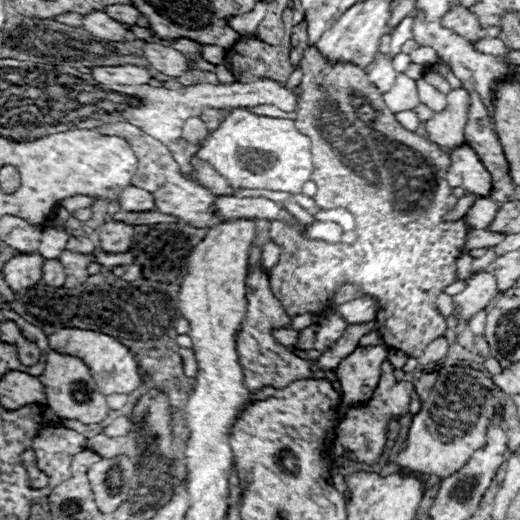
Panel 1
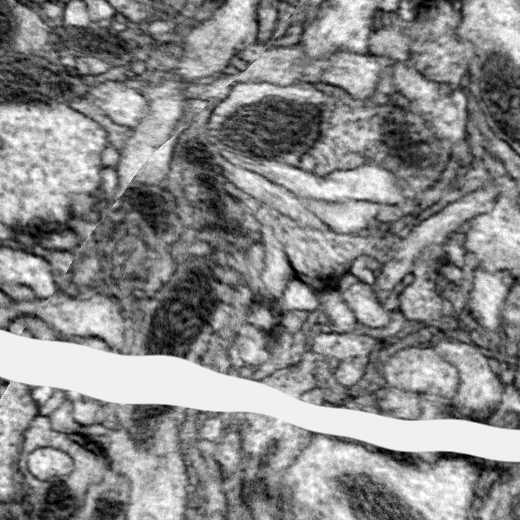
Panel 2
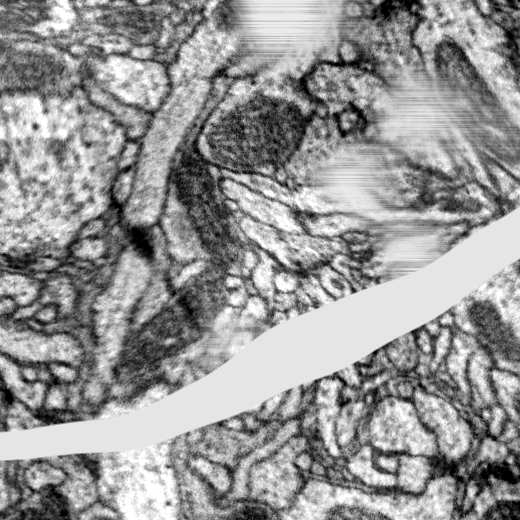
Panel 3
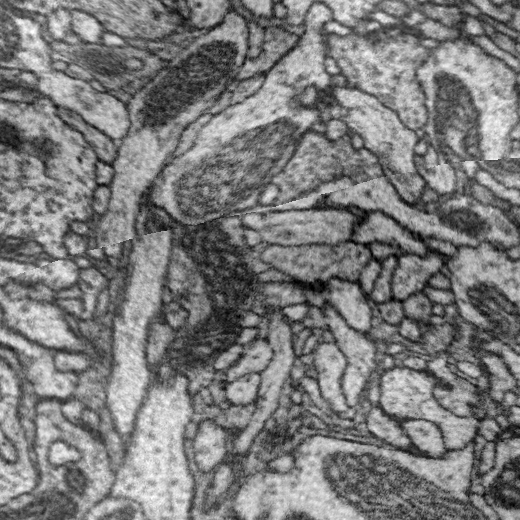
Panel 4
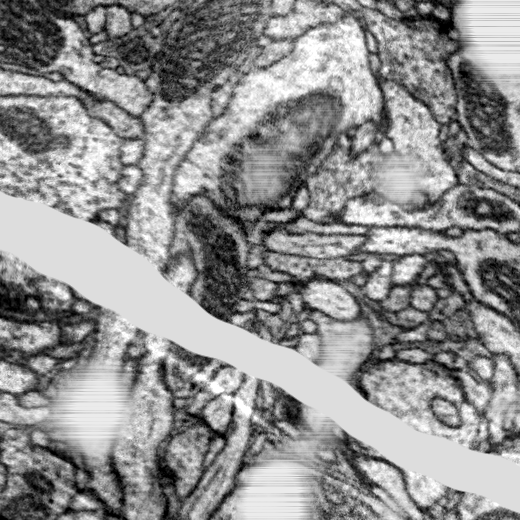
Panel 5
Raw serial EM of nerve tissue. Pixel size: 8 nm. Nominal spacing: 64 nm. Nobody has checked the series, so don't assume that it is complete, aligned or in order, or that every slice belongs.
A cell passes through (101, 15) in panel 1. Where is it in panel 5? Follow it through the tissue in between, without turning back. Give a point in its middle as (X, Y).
(96, 21)

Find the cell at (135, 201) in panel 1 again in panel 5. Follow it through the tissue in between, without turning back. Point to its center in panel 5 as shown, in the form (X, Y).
(133, 149)

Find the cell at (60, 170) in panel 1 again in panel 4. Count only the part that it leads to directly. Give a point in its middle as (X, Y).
(17, 174)

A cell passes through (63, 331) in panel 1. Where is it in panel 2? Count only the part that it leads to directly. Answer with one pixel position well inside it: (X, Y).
(97, 317)

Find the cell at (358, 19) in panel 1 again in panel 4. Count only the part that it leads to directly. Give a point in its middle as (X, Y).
(245, 144)

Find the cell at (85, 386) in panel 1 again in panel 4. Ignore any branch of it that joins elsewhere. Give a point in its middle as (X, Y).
(72, 411)

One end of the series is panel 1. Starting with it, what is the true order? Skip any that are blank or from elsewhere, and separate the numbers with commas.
1, 2, 3, 4, 5

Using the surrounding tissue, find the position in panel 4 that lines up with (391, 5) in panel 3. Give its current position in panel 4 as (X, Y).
(392, 33)

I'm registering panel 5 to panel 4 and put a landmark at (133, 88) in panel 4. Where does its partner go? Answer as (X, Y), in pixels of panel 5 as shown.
(156, 61)

